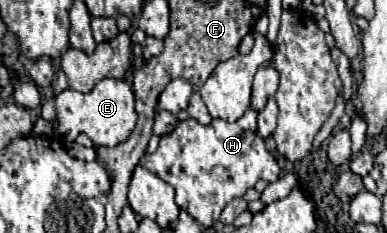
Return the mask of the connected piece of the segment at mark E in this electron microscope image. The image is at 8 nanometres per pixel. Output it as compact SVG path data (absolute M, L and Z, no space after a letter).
M103 79L89 93L73 91L71 87L67 87L59 95L55 95L55 111L59 121L57 135L65 143L71 143L79 133L85 133L97 147L119 145L119 141L125 141L131 135L137 121L133 89L123 79Z

